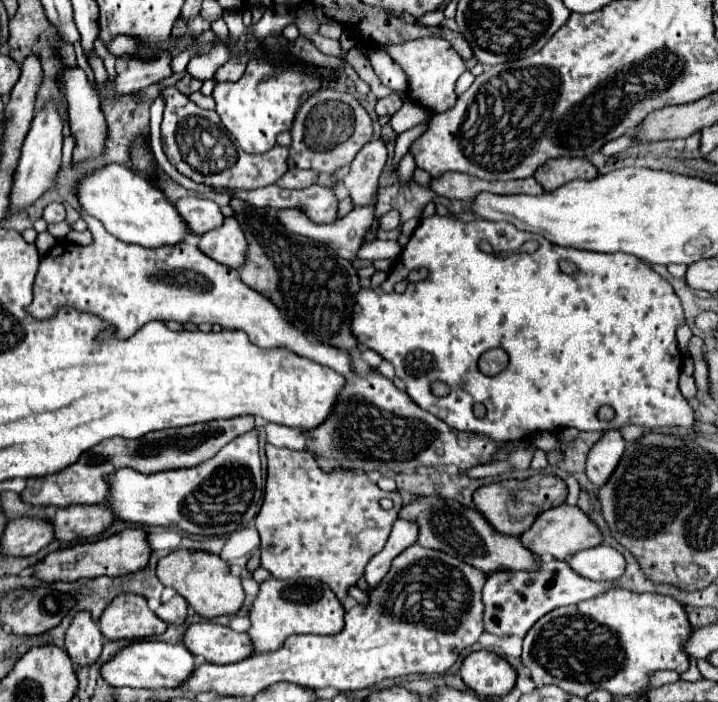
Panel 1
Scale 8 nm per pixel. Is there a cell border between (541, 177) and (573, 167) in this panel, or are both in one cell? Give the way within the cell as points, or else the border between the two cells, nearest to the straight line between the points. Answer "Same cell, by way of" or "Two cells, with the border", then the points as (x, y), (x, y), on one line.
Same cell, by way of (557, 168)

